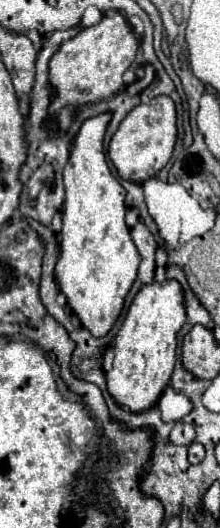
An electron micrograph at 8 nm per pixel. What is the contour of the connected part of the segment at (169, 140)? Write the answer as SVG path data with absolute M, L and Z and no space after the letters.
M157 96L149 104L135 106L119 124L117 132L109 142L109 158L123 180L141 184L159 174L159 170L169 162L177 138L177 116L175 104L169 96Z

